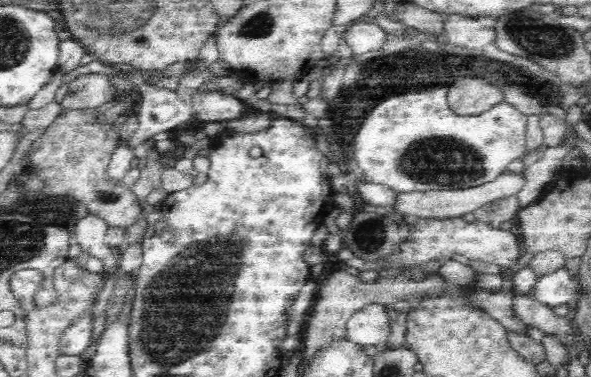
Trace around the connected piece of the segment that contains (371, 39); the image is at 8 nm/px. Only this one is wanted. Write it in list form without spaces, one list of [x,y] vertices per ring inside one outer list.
[[[377,22],[356,23],[352,25],[345,35],[347,44],[355,54],[379,50],[385,43],[389,33]]]

